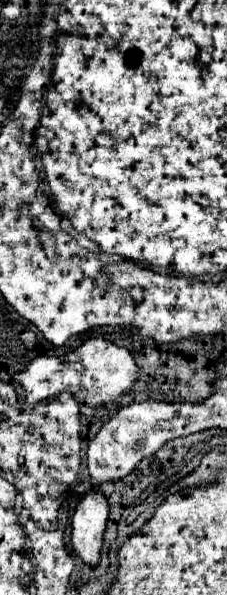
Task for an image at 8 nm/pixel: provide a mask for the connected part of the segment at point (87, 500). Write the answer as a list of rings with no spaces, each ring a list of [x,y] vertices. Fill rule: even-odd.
[[[89,492],[75,508],[71,520],[71,546],[75,554],[91,568],[99,566],[103,532],[109,504],[101,492]]]

